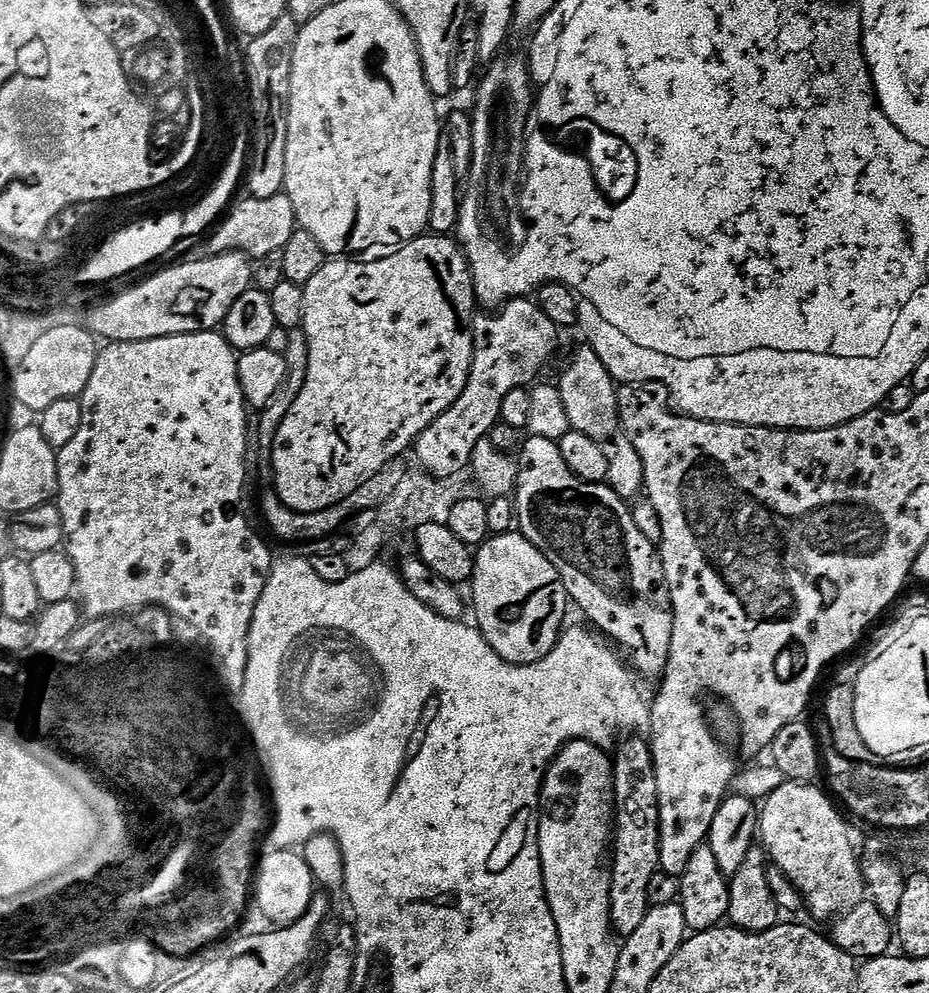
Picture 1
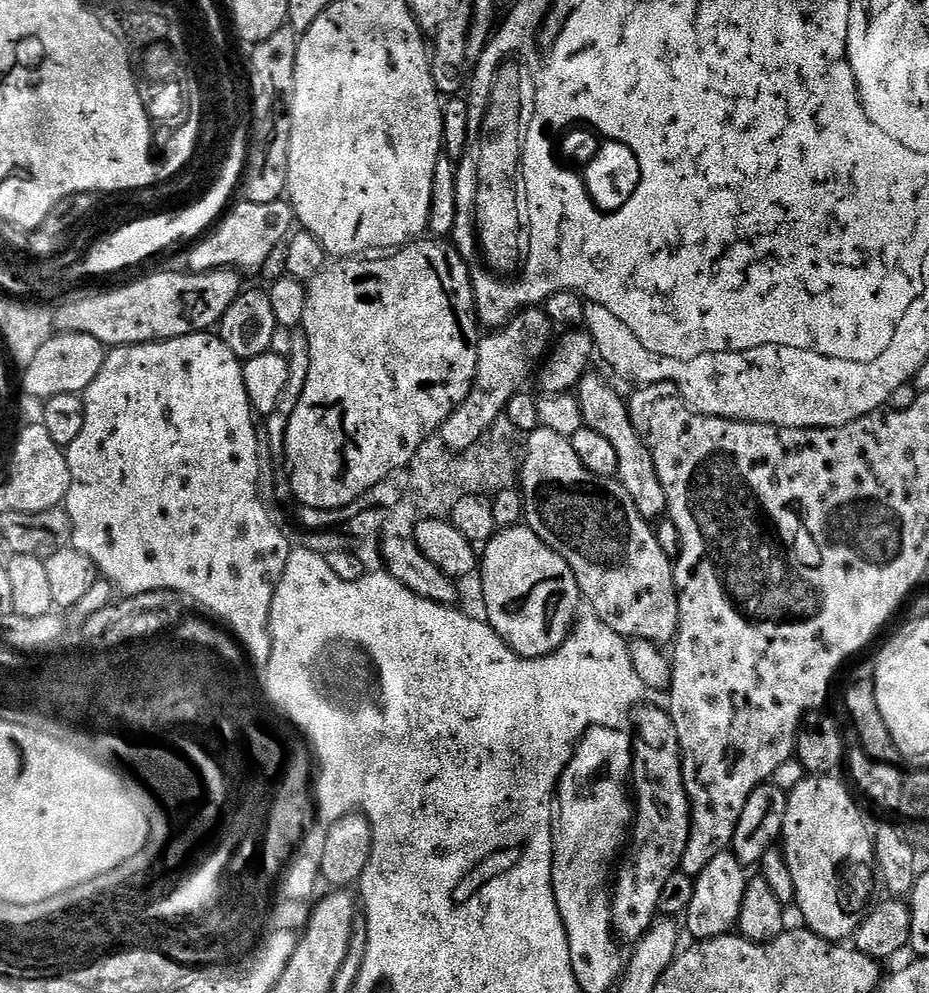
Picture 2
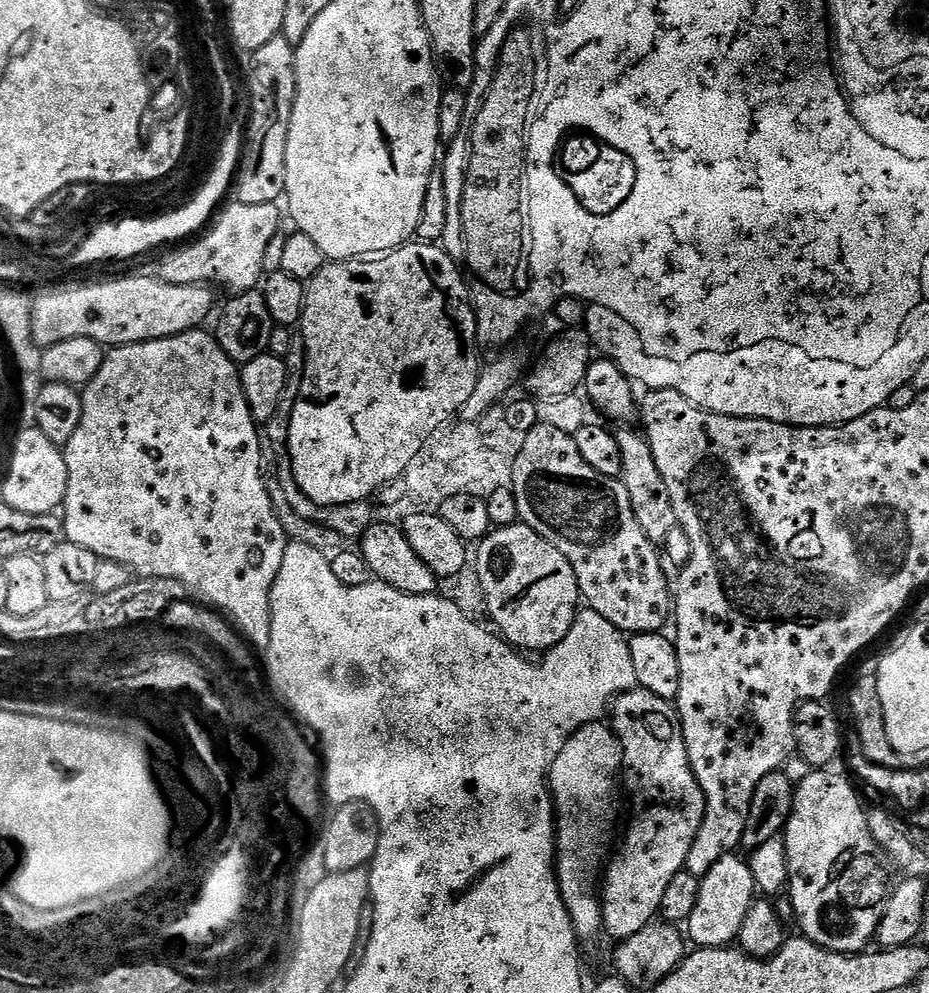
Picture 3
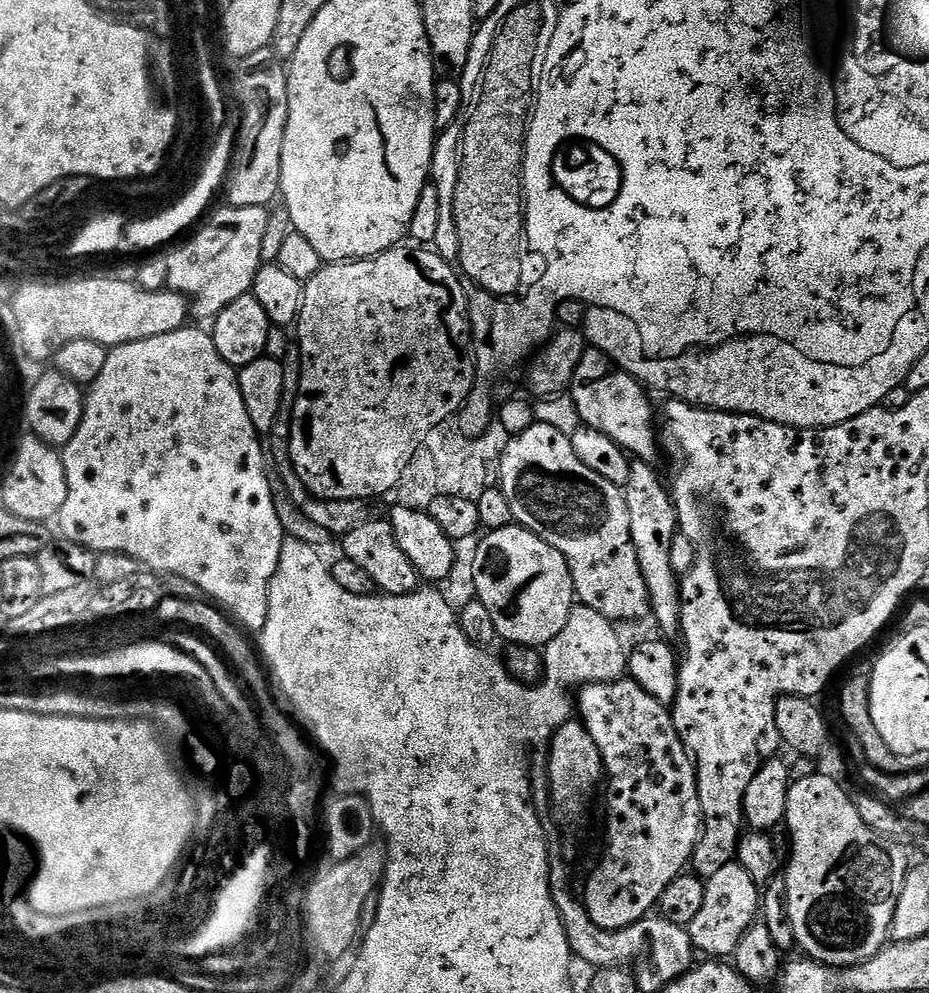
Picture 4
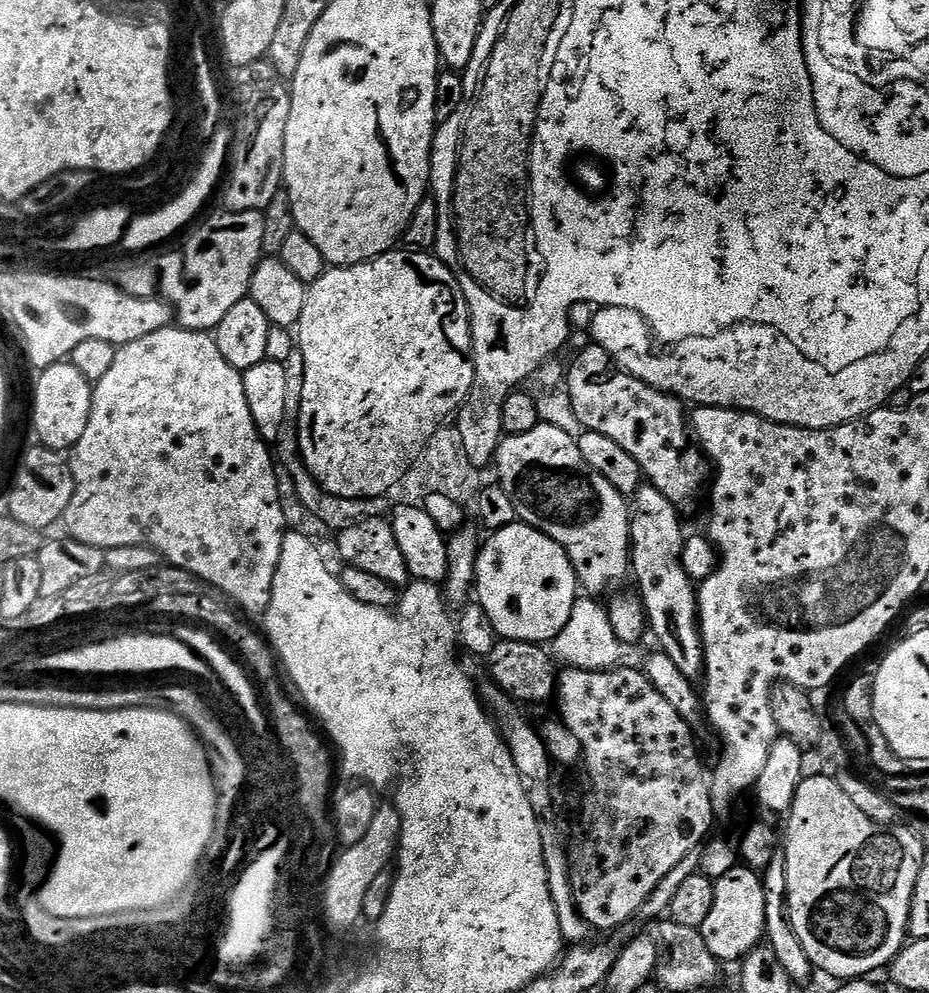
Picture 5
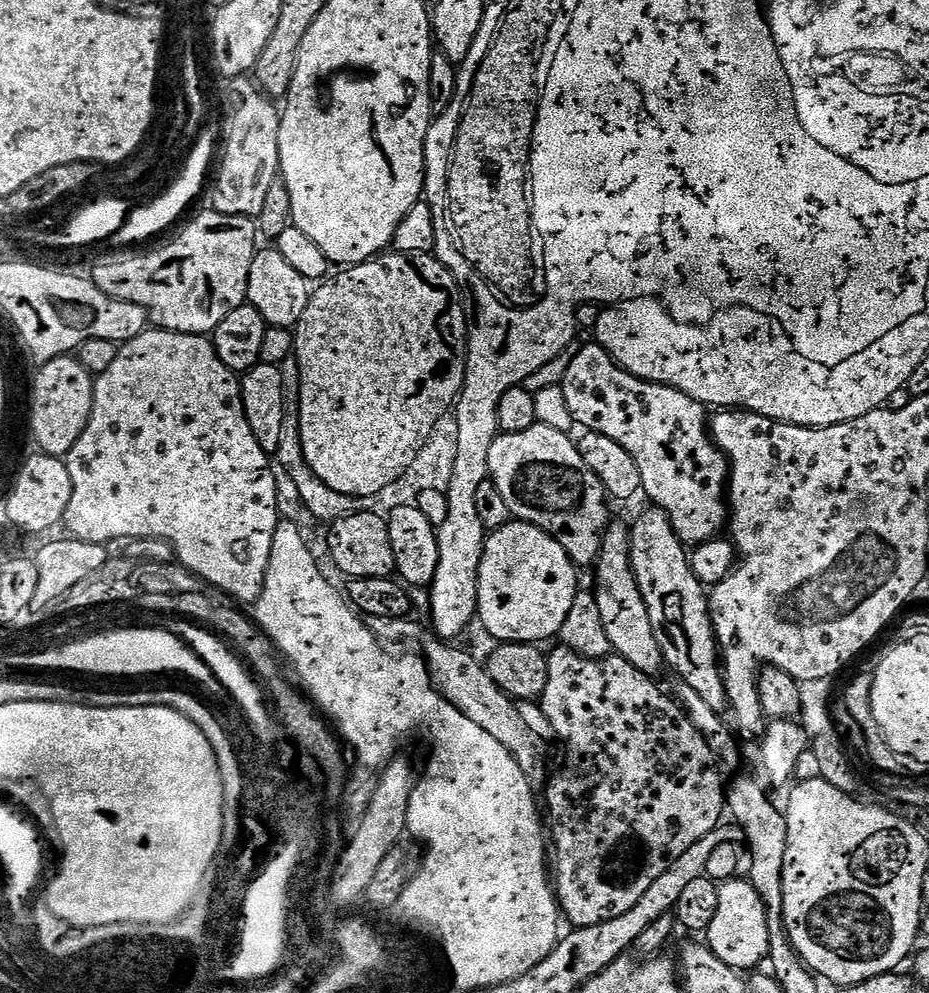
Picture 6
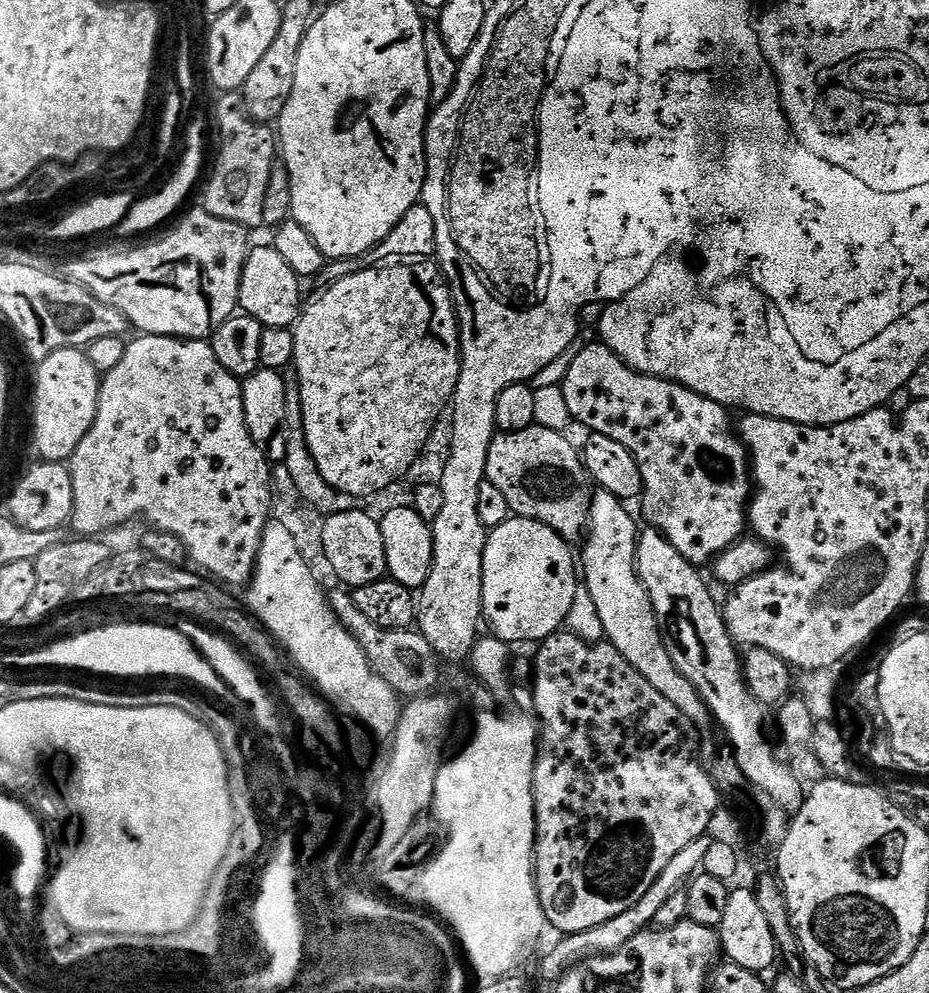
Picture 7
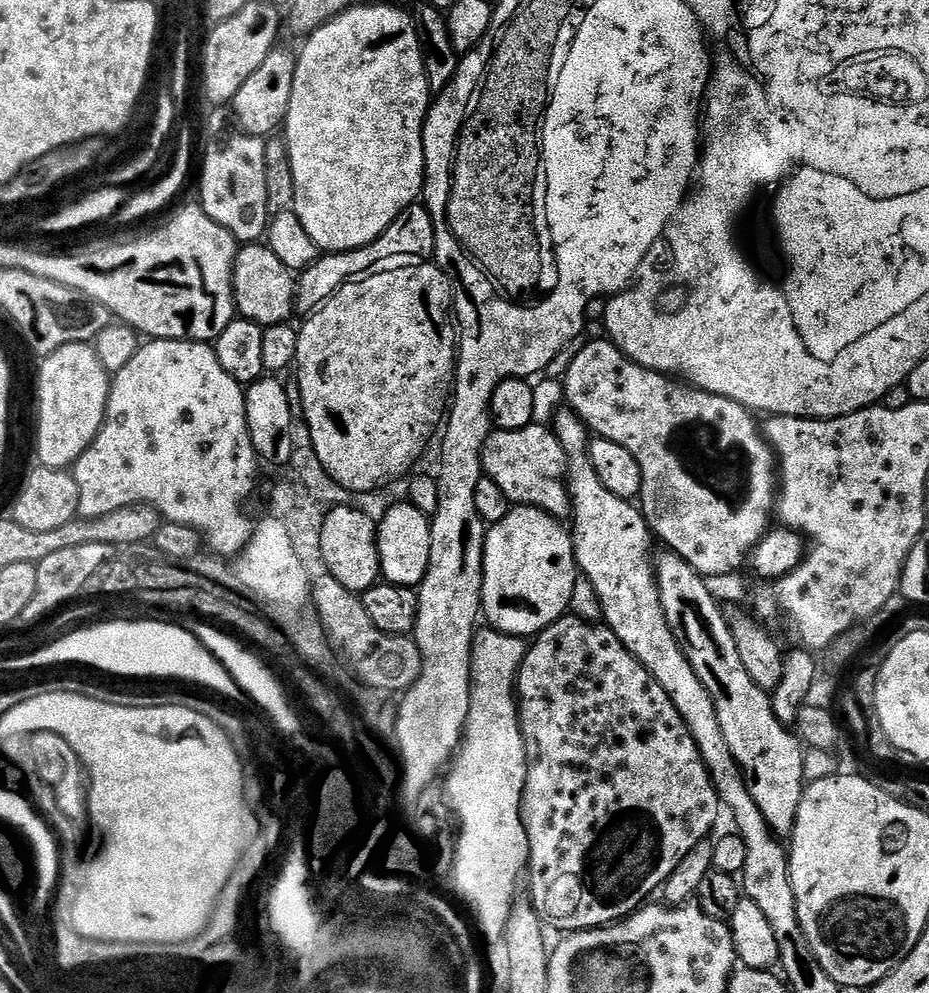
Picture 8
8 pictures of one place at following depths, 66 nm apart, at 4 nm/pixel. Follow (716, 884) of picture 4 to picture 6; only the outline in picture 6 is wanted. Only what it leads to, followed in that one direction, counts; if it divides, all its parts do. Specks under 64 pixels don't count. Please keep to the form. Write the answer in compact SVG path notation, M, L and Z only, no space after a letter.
M729 878L719 885L718 910L706 931L706 943L711 952L726 966L737 970L756 970L767 961L770 934L763 899L748 878Z

